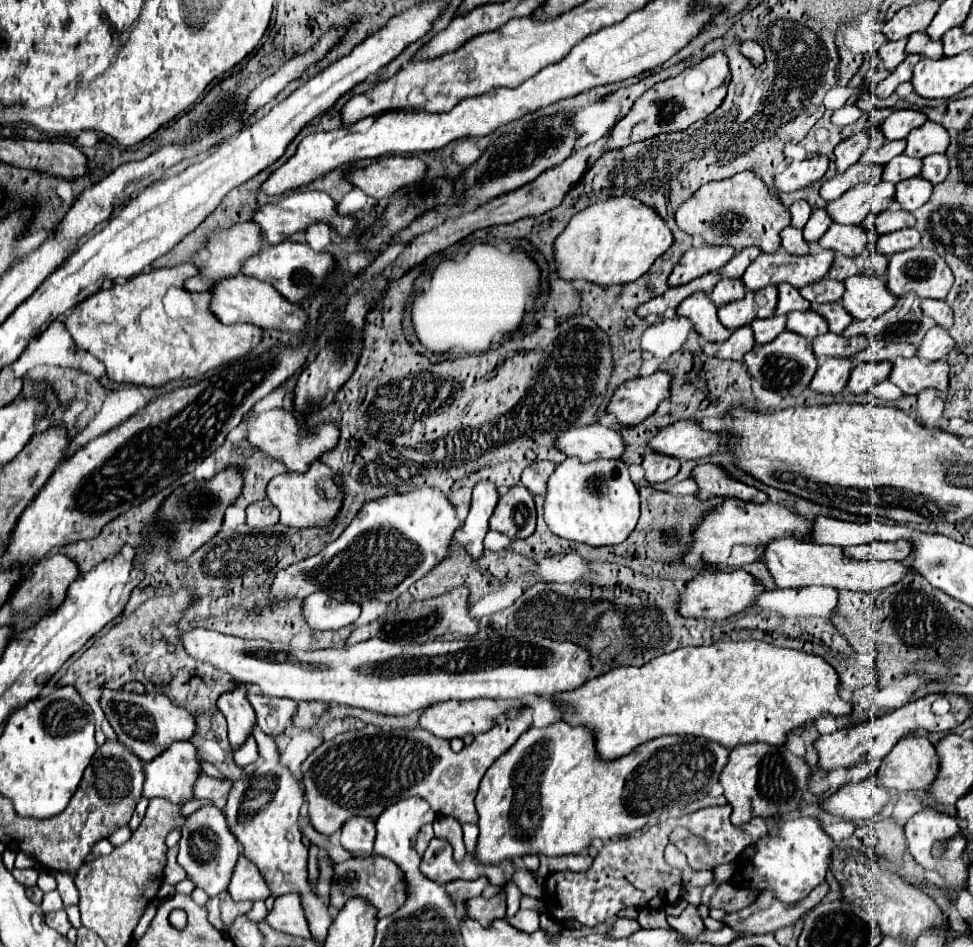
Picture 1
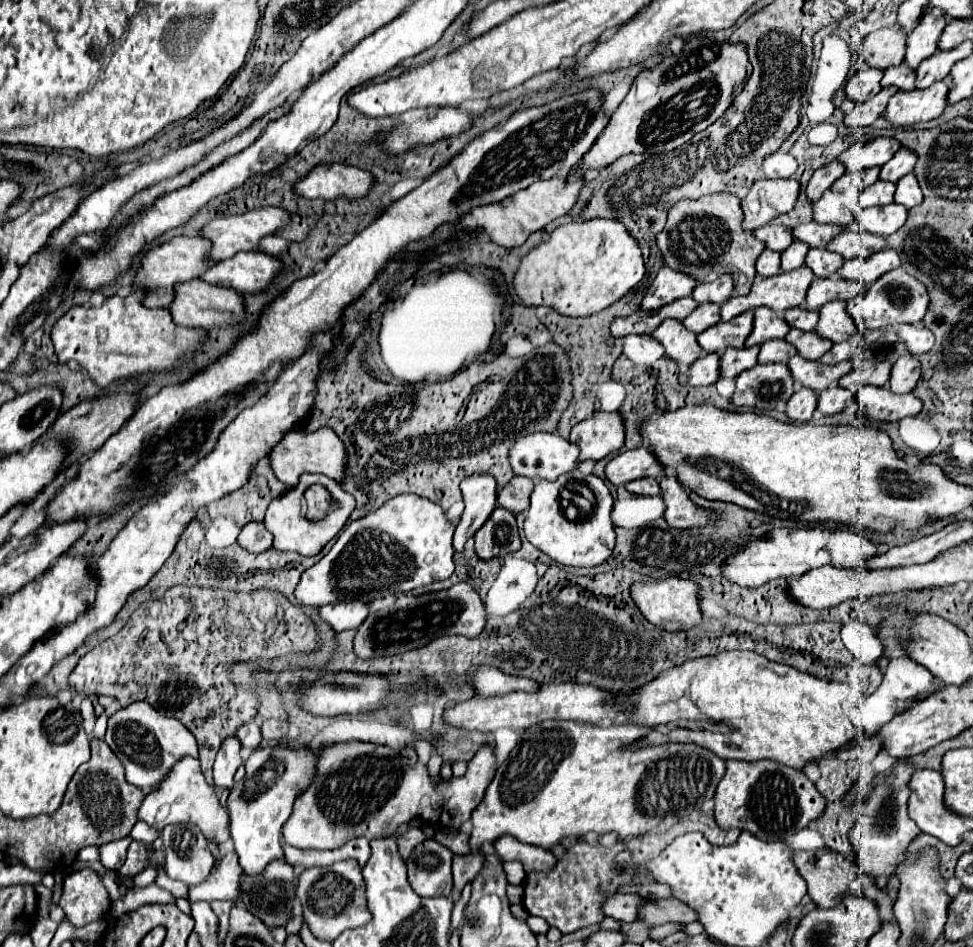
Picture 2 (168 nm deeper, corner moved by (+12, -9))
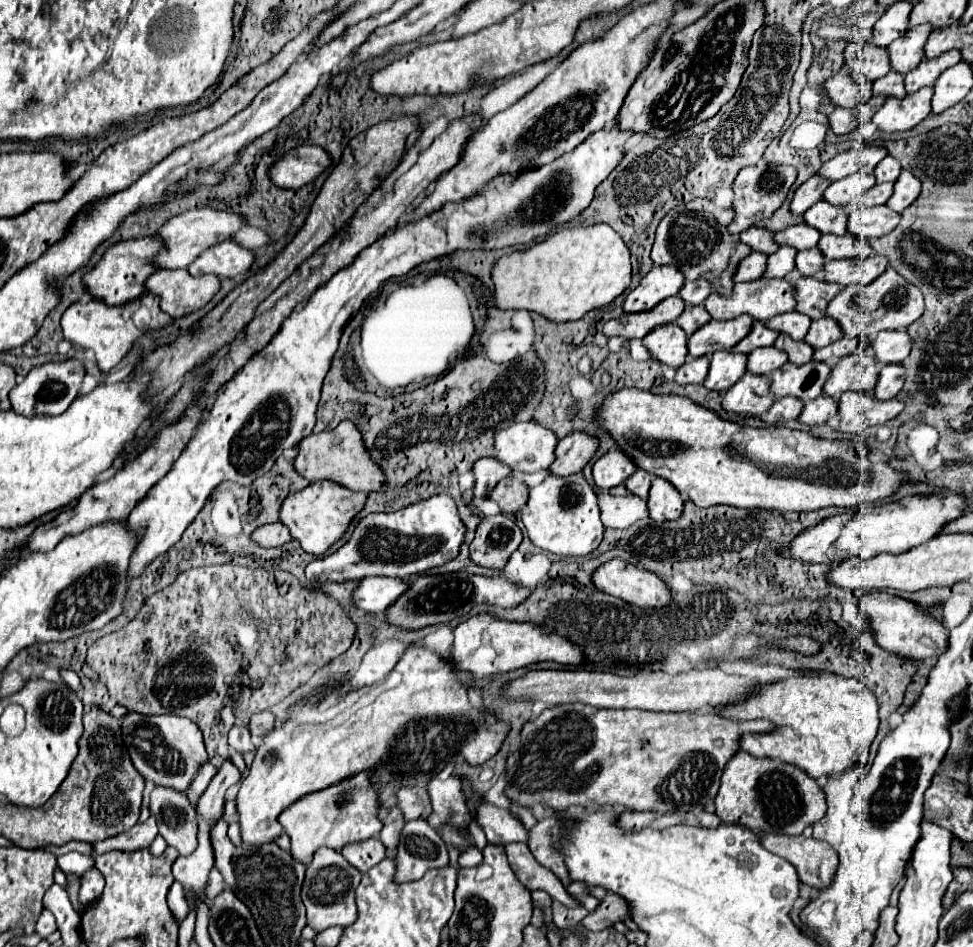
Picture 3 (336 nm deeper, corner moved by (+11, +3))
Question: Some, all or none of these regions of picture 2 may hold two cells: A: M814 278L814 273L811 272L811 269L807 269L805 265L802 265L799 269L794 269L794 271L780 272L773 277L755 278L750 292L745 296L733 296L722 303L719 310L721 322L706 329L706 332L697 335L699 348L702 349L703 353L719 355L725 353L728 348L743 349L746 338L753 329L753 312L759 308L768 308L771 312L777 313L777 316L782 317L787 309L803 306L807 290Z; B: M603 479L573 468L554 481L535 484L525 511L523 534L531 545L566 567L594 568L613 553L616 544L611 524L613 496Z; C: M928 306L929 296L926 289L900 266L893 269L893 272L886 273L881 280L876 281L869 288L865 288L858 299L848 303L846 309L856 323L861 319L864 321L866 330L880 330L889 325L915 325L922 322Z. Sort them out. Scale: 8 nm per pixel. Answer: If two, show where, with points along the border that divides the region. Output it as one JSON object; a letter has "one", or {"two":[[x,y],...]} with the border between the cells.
{"A":{"two":[[752,312],[742,312],[732,319],[721,322]]},"B":"one","C":"one"}

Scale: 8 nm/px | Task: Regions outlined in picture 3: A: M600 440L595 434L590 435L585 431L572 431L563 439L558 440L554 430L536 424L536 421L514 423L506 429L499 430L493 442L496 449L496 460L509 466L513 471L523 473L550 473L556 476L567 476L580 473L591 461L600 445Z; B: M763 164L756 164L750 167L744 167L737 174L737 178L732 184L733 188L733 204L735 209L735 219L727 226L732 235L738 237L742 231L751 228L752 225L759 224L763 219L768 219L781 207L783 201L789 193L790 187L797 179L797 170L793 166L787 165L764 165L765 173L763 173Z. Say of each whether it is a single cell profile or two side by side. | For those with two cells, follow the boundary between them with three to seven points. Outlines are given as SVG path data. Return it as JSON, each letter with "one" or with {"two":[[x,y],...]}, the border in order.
{"A":{"two":[[558,440],[554,448],[555,458],[550,464],[549,472]]},"B":"one"}

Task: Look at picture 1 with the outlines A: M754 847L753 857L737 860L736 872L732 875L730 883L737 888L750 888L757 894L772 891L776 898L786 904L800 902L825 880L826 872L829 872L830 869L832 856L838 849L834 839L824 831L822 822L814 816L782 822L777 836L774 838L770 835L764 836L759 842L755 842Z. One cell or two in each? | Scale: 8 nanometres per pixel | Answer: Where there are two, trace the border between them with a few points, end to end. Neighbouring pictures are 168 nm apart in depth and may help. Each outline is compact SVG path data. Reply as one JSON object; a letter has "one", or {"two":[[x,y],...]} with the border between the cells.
{"A":"one"}

